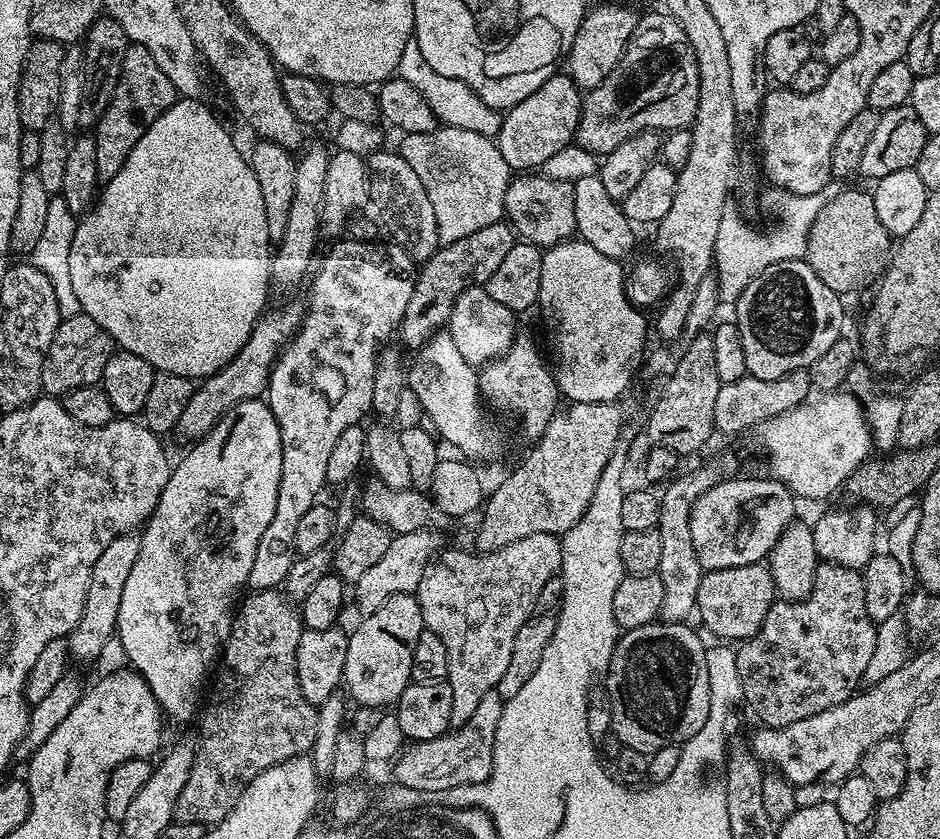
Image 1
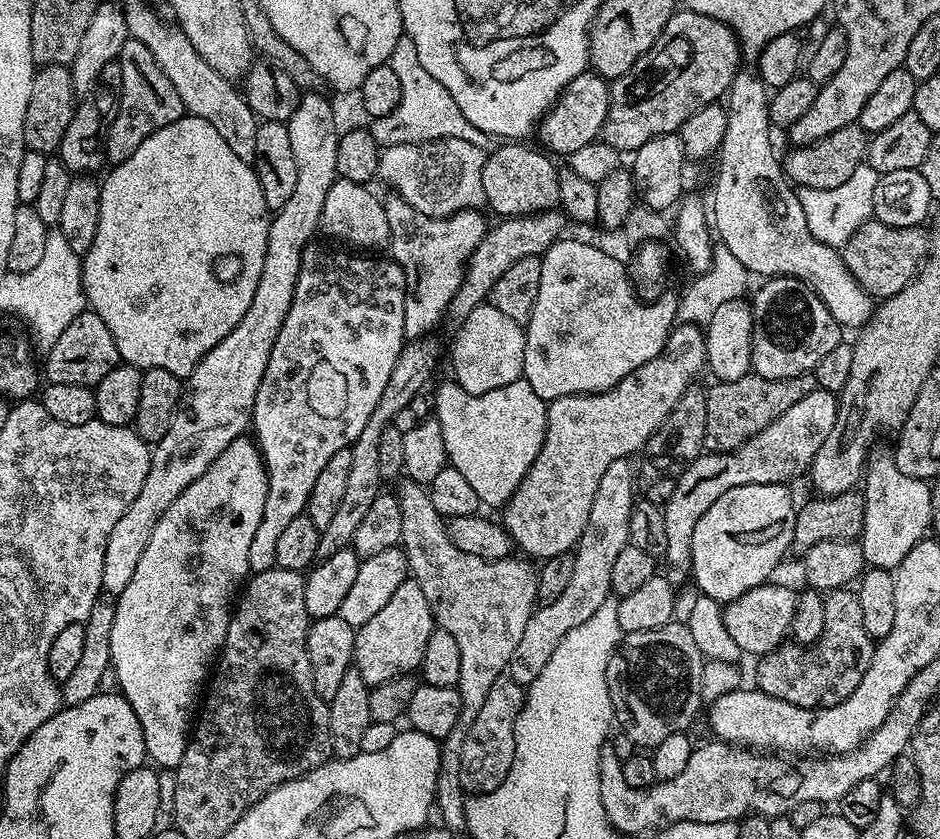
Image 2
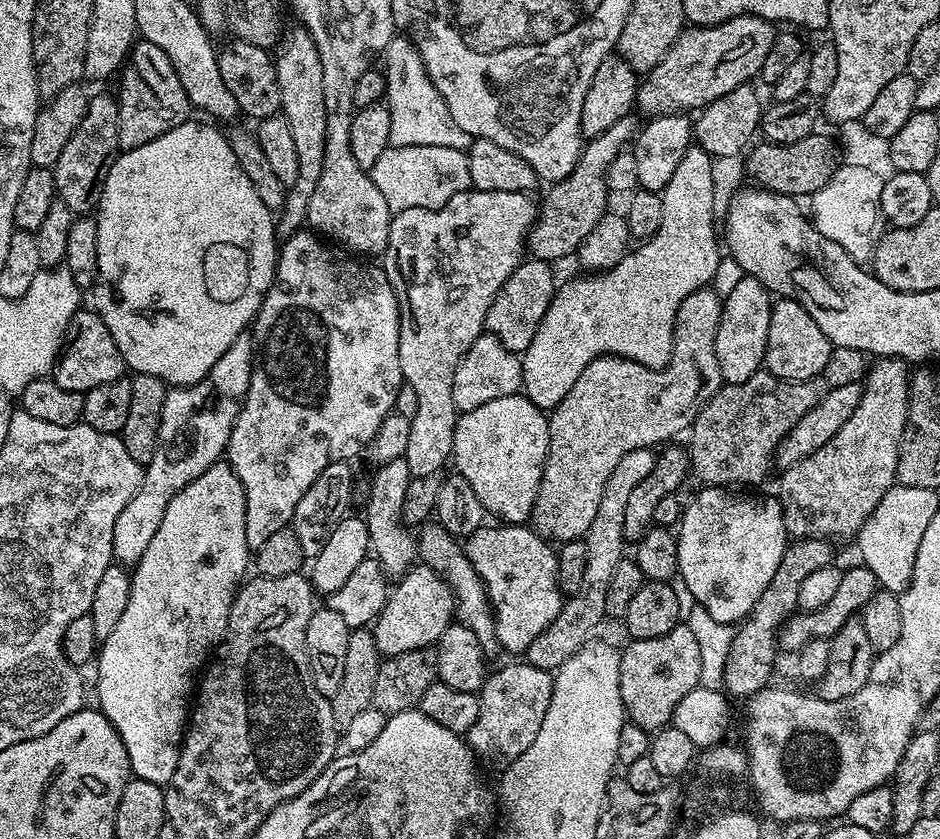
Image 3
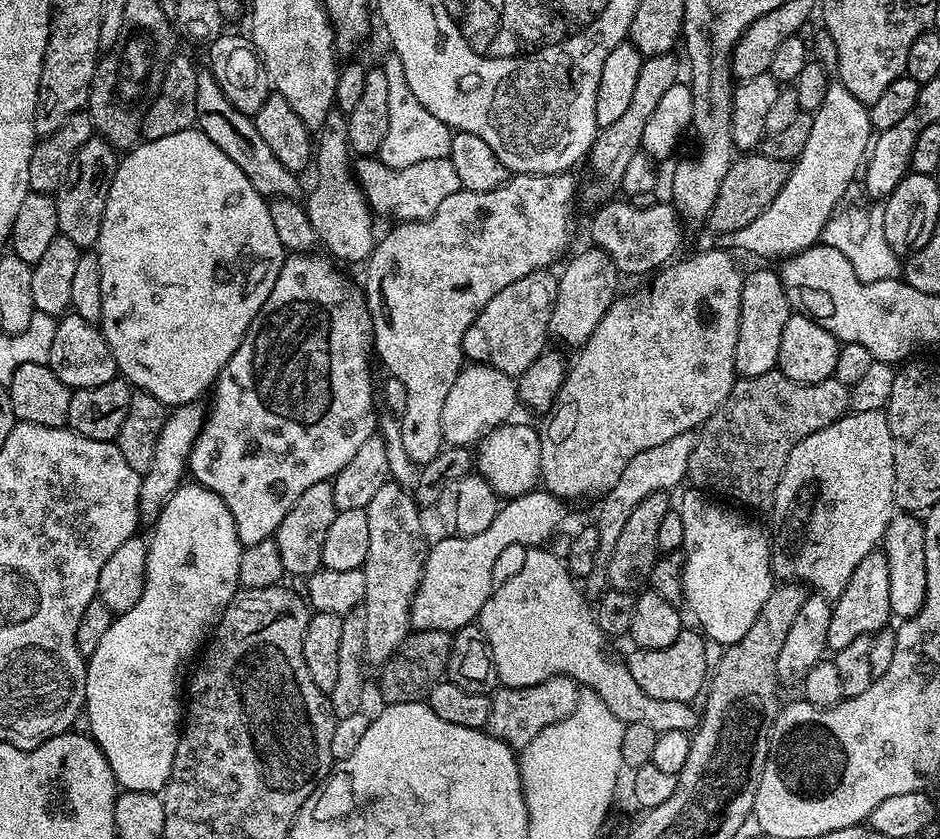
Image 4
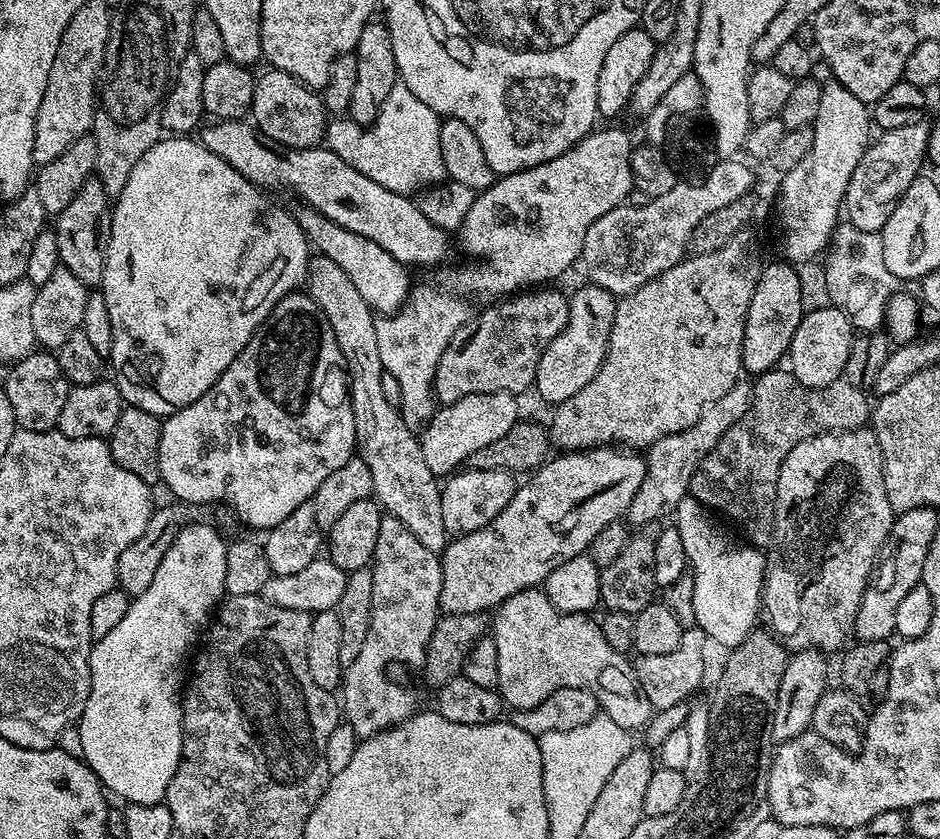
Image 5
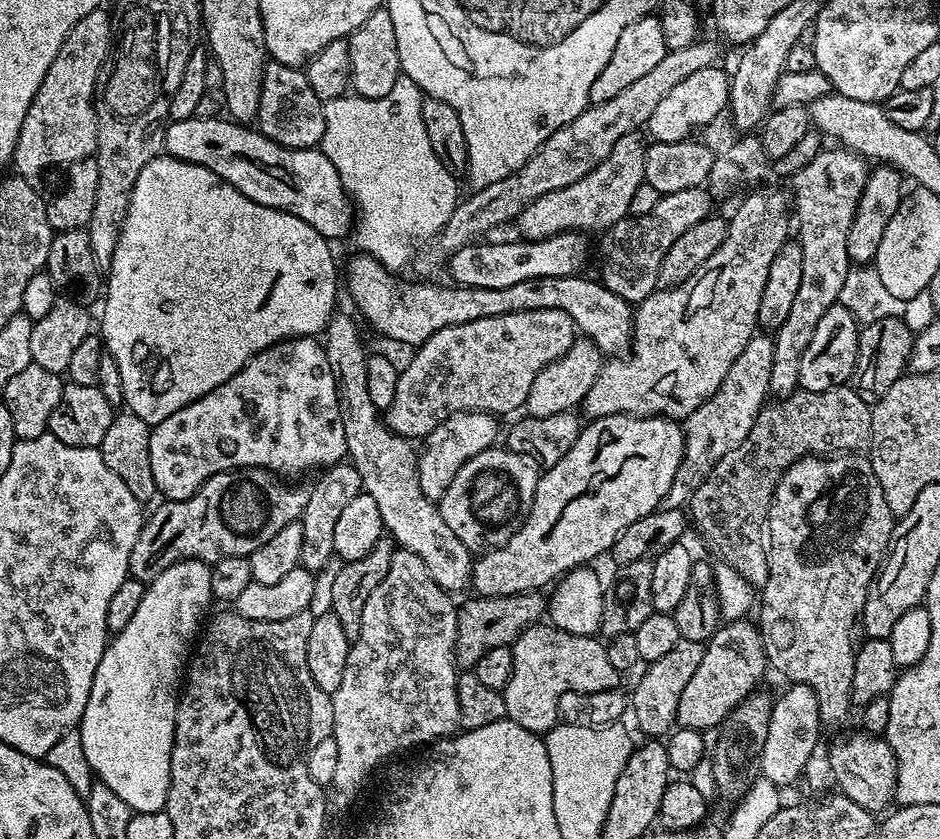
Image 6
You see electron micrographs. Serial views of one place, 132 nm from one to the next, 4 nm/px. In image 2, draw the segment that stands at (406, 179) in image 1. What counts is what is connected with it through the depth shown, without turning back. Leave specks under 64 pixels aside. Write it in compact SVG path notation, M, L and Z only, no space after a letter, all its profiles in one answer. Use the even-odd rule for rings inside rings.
M392 194L383 205L386 222L390 222L390 256L402 266L406 278L404 334L408 338L424 338L440 319L445 319L448 304L464 281L464 270L472 251L490 224L484 221L485 213L480 210L455 212L452 216L427 216L399 194Z

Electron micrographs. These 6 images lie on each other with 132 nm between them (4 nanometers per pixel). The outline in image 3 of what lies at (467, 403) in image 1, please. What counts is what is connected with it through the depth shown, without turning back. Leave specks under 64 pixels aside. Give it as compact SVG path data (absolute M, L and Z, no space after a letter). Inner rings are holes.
M517 394L494 398L494 402L478 406L478 410L457 415L451 463L456 464L455 471L458 475L470 482L474 494L478 494L478 502L482 502L489 517L497 516L497 521L505 524L527 525L532 518L534 498L538 498L538 486L542 482L549 446L550 430L545 409L534 406L528 396Z

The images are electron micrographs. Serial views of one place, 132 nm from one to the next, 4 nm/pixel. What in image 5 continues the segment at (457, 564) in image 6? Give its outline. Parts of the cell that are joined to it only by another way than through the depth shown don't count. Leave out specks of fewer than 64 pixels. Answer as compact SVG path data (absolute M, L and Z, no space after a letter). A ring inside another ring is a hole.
M316 254L308 262L308 278L306 291L309 296L318 302L322 314L326 314L326 322L330 322L330 330L334 330L334 338L338 342L338 350L344 355L344 363L349 378L348 393L354 410L354 430L356 431L356 452L358 459L366 462L370 470L370 478L374 478L372 496L377 504L387 515L398 518L426 550L437 554L443 553L444 547L448 545L450 534L442 522L442 502L440 501L441 485L438 477L432 473L430 466L426 466L426 458L422 458L422 446L417 433L410 431L406 422L402 422L400 409L390 406L382 394L382 374L385 372L382 366L382 358L378 358L378 334L376 333L377 317L372 307L358 294L354 282L338 266L338 262L330 262L330 258Z

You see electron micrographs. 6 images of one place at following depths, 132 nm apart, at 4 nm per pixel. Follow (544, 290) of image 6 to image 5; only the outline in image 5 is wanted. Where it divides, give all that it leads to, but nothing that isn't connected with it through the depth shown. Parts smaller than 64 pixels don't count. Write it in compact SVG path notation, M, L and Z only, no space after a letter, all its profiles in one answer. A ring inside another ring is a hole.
M300 202L297 205L297 208L294 208L294 215L309 245L319 255L330 258L330 262L338 262L338 266L342 266L342 270L346 270L350 282L354 282L358 294L362 294L364 301L372 307L373 313L396 312L408 299L409 269L405 265L399 264L386 250L382 250L382 246L378 246L378 242L370 242L370 238L362 238L362 234L354 234L354 230L346 230L342 226L330 222L330 218L326 218L308 204Z

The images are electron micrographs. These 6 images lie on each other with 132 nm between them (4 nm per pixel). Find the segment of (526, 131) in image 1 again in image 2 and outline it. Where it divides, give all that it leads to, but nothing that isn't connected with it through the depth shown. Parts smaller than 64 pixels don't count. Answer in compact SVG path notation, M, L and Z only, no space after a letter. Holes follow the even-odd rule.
M585 70L570 82L559 100L549 108L538 125L538 136L544 139L543 147L557 157L571 157L582 146L593 144L603 133L606 114L610 110L610 84L603 76Z

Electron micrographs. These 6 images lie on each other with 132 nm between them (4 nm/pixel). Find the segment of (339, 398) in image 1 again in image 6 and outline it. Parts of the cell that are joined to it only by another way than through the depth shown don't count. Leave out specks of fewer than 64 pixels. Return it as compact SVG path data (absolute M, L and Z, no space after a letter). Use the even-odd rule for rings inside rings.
M294 336L291 340L279 340L266 350L262 350L257 356L252 356L250 362L246 362L246 366L242 366L242 370L238 370L238 374L234 374L234 378L230 378L226 382L222 382L222 386L210 390L210 394L190 402L190 406L170 414L170 418L155 424L150 434L150 470L154 474L157 493L161 497L164 496L165 501L190 499L211 476L219 472L233 472L236 468L265 468L268 472L293 478L292 476L298 475L299 472L313 471L312 473L315 473L317 470L330 468L334 464L341 463L347 455L346 430L342 426L340 399L336 393L334 374L330 370L330 362L326 362L326 354L321 341L311 336Z

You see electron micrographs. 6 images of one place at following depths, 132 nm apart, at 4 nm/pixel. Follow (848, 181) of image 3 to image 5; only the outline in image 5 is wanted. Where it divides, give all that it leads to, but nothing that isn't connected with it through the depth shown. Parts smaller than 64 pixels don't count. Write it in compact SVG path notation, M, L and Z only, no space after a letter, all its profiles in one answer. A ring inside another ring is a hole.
M847 222L837 223L827 249L828 261L824 264L824 288L828 291L831 307L842 310L853 329L872 334L884 324L884 310L888 300L896 295L898 281L886 270L886 258L882 258L882 238L878 232L858 230Z

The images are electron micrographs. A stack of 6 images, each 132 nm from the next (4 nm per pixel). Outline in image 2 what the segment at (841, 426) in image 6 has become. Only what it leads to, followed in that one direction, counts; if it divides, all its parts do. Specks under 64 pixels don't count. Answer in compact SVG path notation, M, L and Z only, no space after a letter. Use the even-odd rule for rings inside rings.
M804 372L800 376L790 378L762 378L755 374L749 374L738 378L738 382L716 382L711 385L706 392L706 434L704 435L704 446L709 452L735 452L738 446L742 446L754 434L766 430L778 414L783 414L785 410L790 410L794 402L802 402L806 394L810 394L816 386L816 378L812 372Z

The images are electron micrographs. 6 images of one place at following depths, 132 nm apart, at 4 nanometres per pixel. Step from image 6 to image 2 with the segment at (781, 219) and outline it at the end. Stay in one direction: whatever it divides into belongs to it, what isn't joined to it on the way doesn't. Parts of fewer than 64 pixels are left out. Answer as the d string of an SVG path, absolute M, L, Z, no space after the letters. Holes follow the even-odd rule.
M681 323L679 326L673 327L672 333L668 336L667 342L664 344L664 348L662 351L659 352L658 355L655 356L654 359L652 359L650 362L646 362L646 366L638 366L638 370L634 370L634 374L626 374L626 378L622 378L622 382L618 382L611 388L610 390L606 390L605 392L583 392L582 394L574 394L573 396L563 396L562 398L558 398L557 400L551 401L551 403L548 404L548 429L546 430L546 438L542 442L542 450L538 450L538 458L534 458L534 462L530 466L530 470L526 470L526 478L522 478L522 482L518 486L518 490L514 490L514 494L508 499L508 503L504 505L502 509L501 515L503 515L501 518L501 521L503 523L503 526L505 529L507 529L509 536L511 537L513 543L520 549L520 547L525 551L522 551L527 557L530 557L534 560L545 560L550 557L553 557L555 554L560 554L564 552L571 551L577 541L580 540L582 530L586 528L586 522L589 521L590 516L590 506L594 506L594 494L598 494L598 486L602 482L602 474L606 474L606 470L610 465L613 464L613 462L618 462L619 460L628 460L629 457L631 457L631 452L636 452L645 447L647 445L649 438L655 434L655 432L660 429L662 426L662 422L668 415L670 414L670 410L674 410L674 406L676 403L682 398L682 394L686 394L686 390L688 388L693 387L697 383L696 375L699 374L701 371L702 373L705 371L706 368L706 342L704 341L704 328L701 327L699 324L685 324Z

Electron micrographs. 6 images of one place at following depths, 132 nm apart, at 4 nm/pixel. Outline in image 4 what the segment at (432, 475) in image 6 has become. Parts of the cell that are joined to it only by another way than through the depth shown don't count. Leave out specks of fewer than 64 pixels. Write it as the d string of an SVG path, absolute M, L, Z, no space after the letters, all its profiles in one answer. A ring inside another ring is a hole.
M465 363L458 378L454 378L454 386L450 386L450 394L446 394L446 402L442 405L445 445L475 445L483 440L487 432L509 423L513 419L512 411L518 408L516 386L517 381L513 377L502 374L502 370L494 370L494 366Z

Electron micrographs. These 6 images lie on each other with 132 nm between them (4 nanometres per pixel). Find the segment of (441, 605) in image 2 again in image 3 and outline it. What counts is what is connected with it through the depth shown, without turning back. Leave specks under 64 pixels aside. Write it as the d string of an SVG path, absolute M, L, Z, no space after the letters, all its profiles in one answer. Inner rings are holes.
M432 522L425 525L417 535L417 553L419 559L428 567L434 569L440 577L450 586L456 602L455 617L461 624L469 626L478 637L478 642L486 654L497 651L499 644L496 640L495 615L491 610L484 582L474 571L472 563L465 555L459 541L449 534L439 523Z

